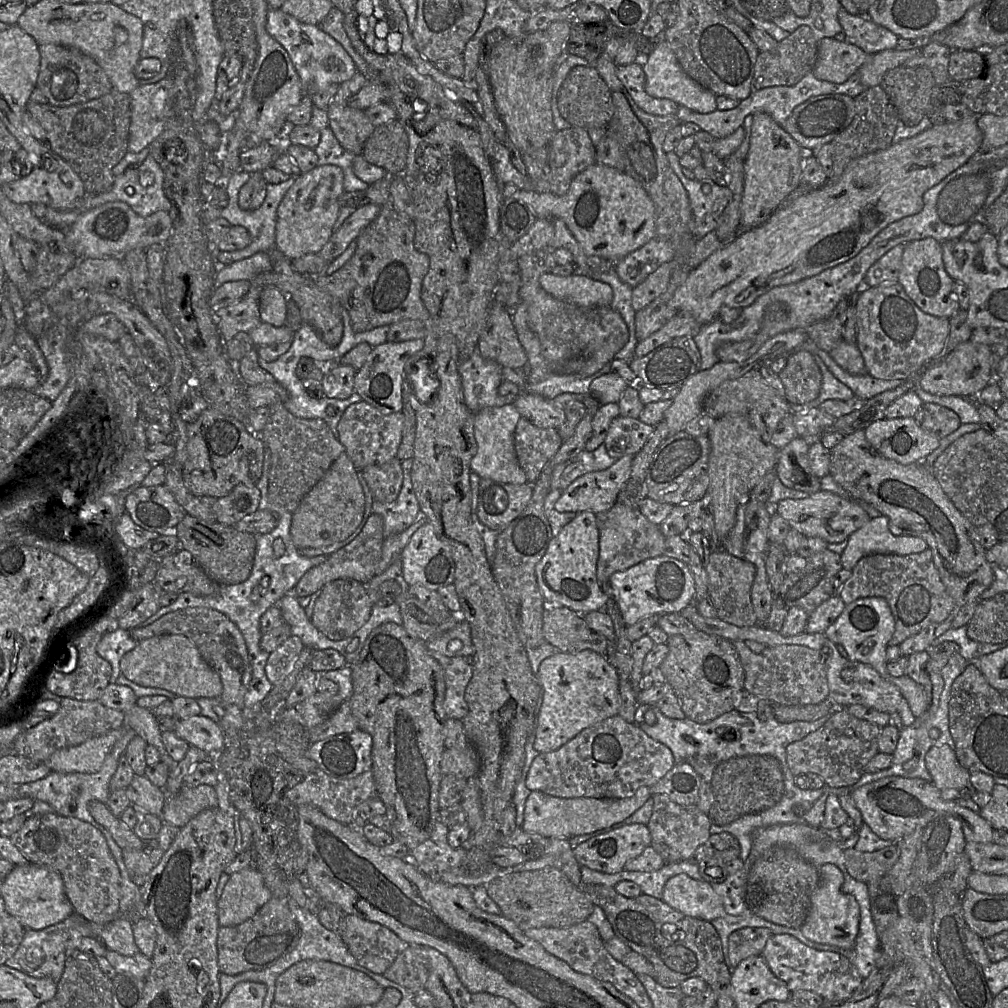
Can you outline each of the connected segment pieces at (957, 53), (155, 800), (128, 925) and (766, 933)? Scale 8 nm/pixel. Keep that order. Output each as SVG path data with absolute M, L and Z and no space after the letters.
M952 50L948 65L950 79L955 82L977 78L984 73L984 53L973 50Z
M134 775L132 782L125 791L131 806L137 806L151 815L161 817L167 801L167 793L164 789L152 784L144 775Z
M117 916L102 927L99 939L108 950L123 956L136 955L140 952L134 941L132 925L133 921L127 916Z
M746 927L734 931L728 940L728 957L732 968L741 961L762 954L762 951L773 934L767 928Z

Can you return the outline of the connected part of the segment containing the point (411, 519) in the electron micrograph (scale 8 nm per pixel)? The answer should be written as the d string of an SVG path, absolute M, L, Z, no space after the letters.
M413 458L401 461L403 484L397 499L391 503L372 502L372 513L381 516L385 538L399 534L422 516L413 490L411 470Z

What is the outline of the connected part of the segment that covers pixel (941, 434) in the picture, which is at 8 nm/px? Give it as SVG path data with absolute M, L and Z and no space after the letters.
M923 403L913 416L923 429L942 439L961 425L959 416L949 408L934 404Z

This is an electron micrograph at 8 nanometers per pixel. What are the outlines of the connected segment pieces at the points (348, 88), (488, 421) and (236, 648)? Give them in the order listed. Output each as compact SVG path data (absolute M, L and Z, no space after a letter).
M356 73L339 85L326 109L329 127L334 136L345 150L354 155L361 155L366 140L375 129L365 111L348 105L348 100L366 83L365 75Z
M513 403L500 407L484 408L474 414L474 436L477 442L477 453L471 460L472 472L481 478L490 478L498 482L527 483L526 474L519 465L514 446L514 432L521 417Z
M184 608L165 614L152 624L136 627L129 632L136 642L163 634L187 637L197 647L204 661L220 676L222 693L216 699L243 709L244 696L252 678L252 666L242 633L226 615L210 608Z

